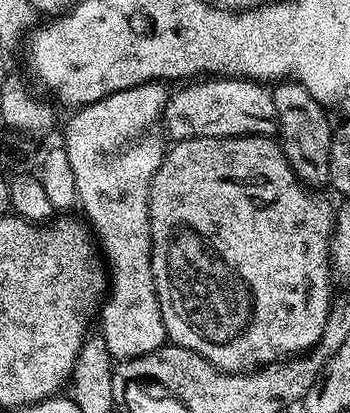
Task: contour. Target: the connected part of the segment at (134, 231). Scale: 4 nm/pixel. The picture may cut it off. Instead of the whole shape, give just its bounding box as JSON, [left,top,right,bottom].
[62,83,170,362]

